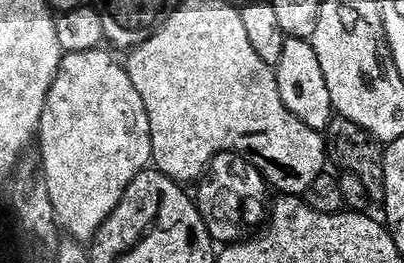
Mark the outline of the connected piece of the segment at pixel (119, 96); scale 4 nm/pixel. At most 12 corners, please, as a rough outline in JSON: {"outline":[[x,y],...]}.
{"outline":[[105,48],[66,53],[41,117],[60,229],[85,242],[150,165]]}

